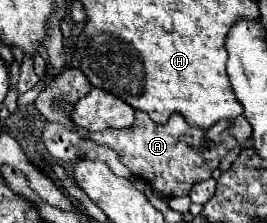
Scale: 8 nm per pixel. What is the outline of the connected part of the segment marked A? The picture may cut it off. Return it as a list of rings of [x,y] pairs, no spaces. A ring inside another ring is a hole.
[[[135,111],[135,123],[129,129],[109,129],[91,133],[93,141],[113,147],[121,155],[123,165],[127,165],[135,177],[147,181],[167,199],[183,197],[191,191],[195,183],[209,179],[213,169],[219,167],[225,151],[229,153],[233,147],[243,145],[243,141],[249,137],[251,125],[245,117],[219,121],[217,125],[213,125],[213,129],[201,129],[189,125],[177,113],[173,113],[173,117],[165,125],[157,125],[147,117],[147,113],[141,111]]]

